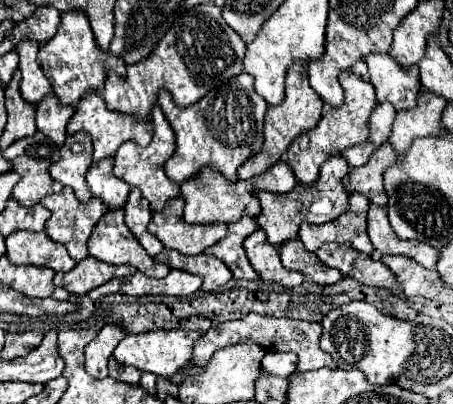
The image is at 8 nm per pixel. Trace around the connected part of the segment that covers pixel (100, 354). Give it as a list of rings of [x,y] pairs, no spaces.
[[[120,322],[106,324],[96,340],[92,340],[86,346],[86,372],[94,378],[106,378],[108,376],[108,360],[112,356],[112,350],[118,346],[118,342],[126,336],[124,326]]]

